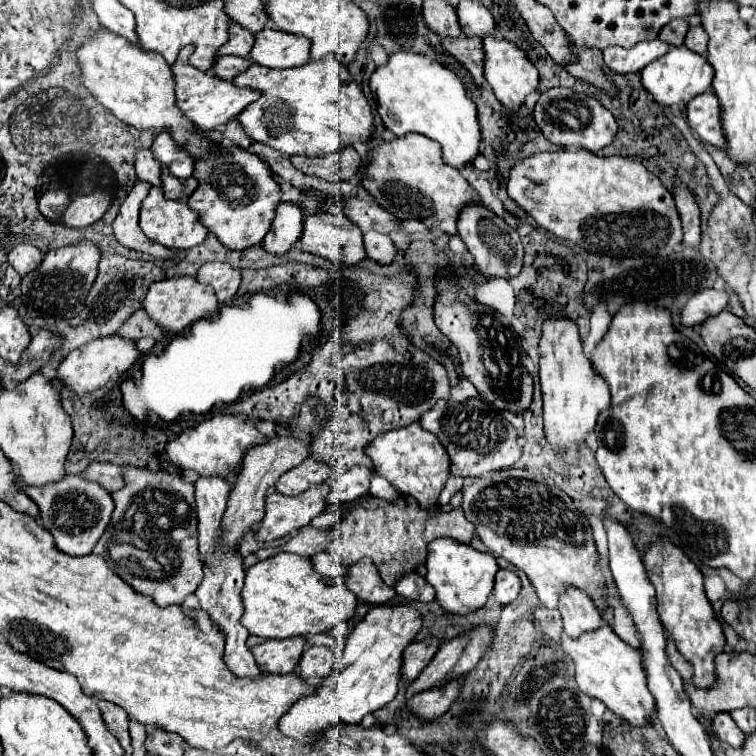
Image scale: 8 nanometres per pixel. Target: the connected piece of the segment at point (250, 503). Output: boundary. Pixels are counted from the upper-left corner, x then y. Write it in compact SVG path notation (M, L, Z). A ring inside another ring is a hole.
M282 429L278 431L276 437L272 437L268 443L252 447L242 461L242 471L236 479L236 485L230 493L228 499L228 509L224 515L224 537L222 543L224 545L238 545L242 535L250 529L250 525L256 525L258 521L262 521L264 517L264 497L268 493L268 489L278 481L278 477L282 473L286 473L288 469L300 465L304 459L308 459L308 441L298 439L290 429Z

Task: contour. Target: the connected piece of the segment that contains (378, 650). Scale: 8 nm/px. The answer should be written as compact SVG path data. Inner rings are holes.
M374 605L368 615L350 633L344 655L336 669L324 679L318 691L292 705L292 709L280 719L282 733L314 743L320 731L334 723L360 723L366 713L390 703L402 683L400 665L404 649L414 643L414 637L422 629L420 613L410 605Z

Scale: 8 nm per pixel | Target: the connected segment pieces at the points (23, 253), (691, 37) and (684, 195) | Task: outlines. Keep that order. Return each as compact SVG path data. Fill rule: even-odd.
M18 243L12 251L10 251L10 265L24 277L32 271L38 269L42 261L42 253L40 249L36 249L34 245L28 243Z
M690 27L686 39L684 39L684 45L694 51L694 53L700 53L700 55L706 55L706 43L708 43L708 35L702 27Z
M674 183L674 199L678 205L678 213L682 219L684 245L696 247L700 245L700 209L694 195L682 183Z

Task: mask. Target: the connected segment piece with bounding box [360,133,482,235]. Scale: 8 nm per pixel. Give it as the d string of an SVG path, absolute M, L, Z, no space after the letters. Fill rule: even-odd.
M408 133L402 139L376 145L372 153L372 163L362 169L362 187L372 195L372 199L394 213L400 221L420 221L430 231L440 231L444 235L456 235L458 213L470 203L482 203L474 187L460 175L458 169L450 167L442 159L440 143L420 135Z

